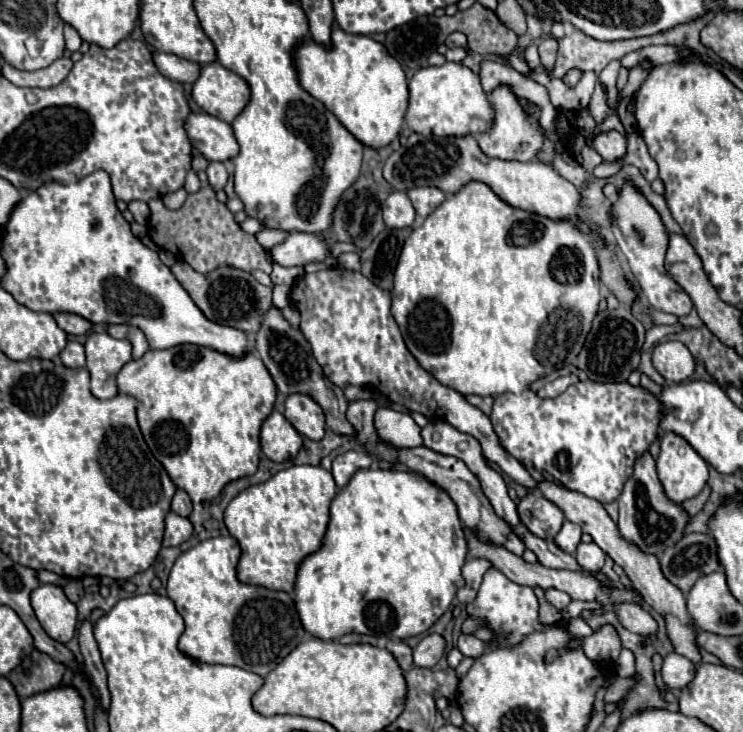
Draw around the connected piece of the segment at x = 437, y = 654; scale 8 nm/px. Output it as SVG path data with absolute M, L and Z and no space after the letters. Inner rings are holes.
M431 633L419 641L413 649L413 659L417 667L433 667L445 653L445 639L439 633Z

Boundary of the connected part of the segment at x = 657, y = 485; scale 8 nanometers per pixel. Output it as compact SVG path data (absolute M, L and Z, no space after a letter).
M645 453L643 457L639 457L635 463L633 477L627 481L627 485L619 497L617 527L619 527L621 537L625 541L629 541L631 545L639 547L643 553L659 557L665 551L665 547L673 547L677 541L683 539L689 521L691 521L691 517L681 507L681 503L675 503L665 495L665 489L657 477L655 461L651 459L651 455Z

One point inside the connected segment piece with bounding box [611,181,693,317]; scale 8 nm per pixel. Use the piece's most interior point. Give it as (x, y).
(641, 236)

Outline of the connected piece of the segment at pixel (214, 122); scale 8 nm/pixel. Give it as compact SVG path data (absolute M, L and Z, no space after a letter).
M191 113L187 119L187 135L195 149L209 161L229 161L239 153L233 129L229 123L219 121L207 113Z

